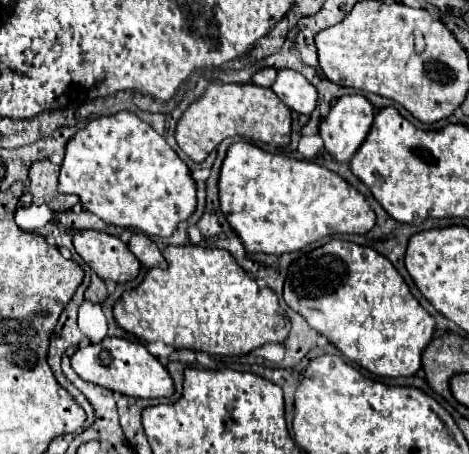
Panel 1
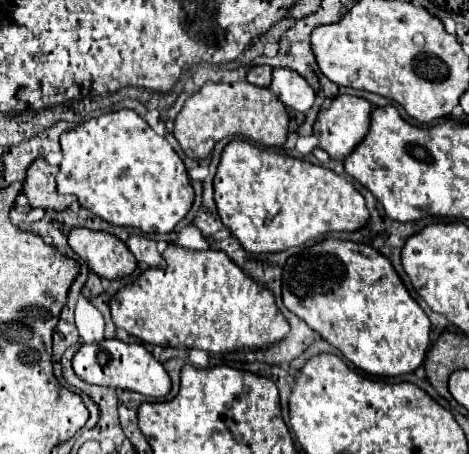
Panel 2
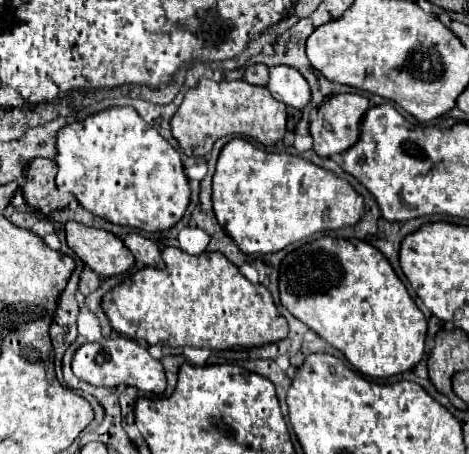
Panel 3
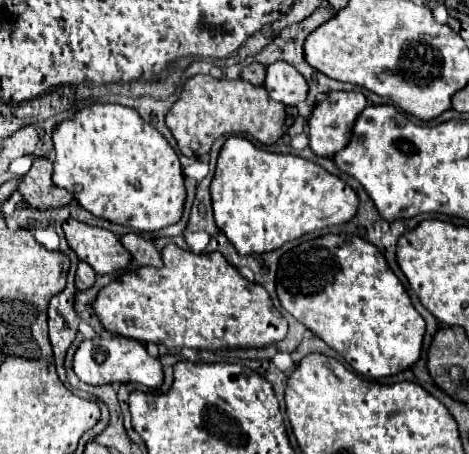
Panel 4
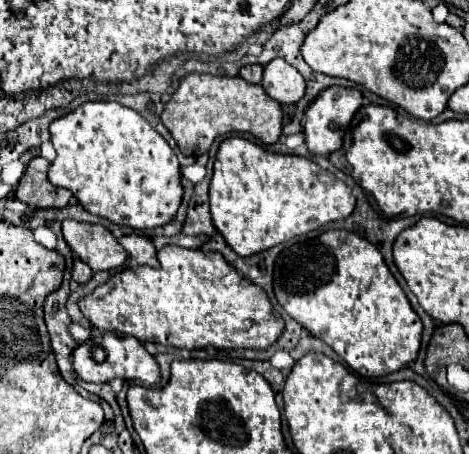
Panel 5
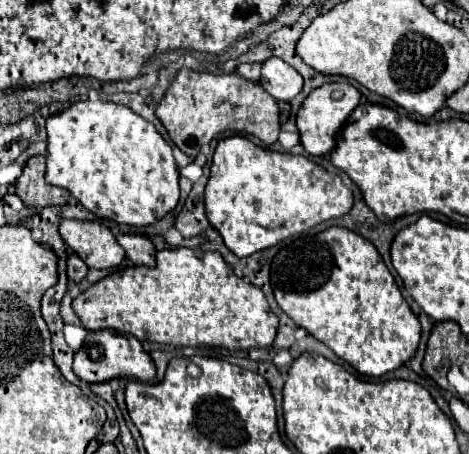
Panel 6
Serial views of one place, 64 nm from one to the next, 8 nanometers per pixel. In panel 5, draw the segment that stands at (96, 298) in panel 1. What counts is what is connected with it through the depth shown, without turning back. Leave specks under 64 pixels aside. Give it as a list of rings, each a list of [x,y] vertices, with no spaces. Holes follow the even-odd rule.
[[[80,258],[74,260],[74,270],[72,270],[72,278],[78,284],[86,284],[92,278],[92,268],[88,264],[84,264]]]

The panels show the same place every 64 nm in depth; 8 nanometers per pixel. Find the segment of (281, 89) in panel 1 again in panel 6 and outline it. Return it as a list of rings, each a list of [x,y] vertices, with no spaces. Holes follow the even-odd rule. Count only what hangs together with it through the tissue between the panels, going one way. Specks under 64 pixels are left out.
[[[270,58],[262,64],[260,86],[276,100],[290,102],[302,90],[302,76],[284,60]]]

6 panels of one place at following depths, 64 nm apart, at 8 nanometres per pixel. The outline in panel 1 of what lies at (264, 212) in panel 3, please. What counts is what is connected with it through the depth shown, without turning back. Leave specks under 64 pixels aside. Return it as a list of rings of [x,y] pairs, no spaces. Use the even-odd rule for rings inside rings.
[[[234,142],[228,148],[220,170],[220,206],[248,252],[264,252],[276,256],[300,250],[306,244],[334,234],[366,234],[376,224],[376,216],[368,200],[336,172],[330,172],[316,162],[268,154],[250,142]]]

